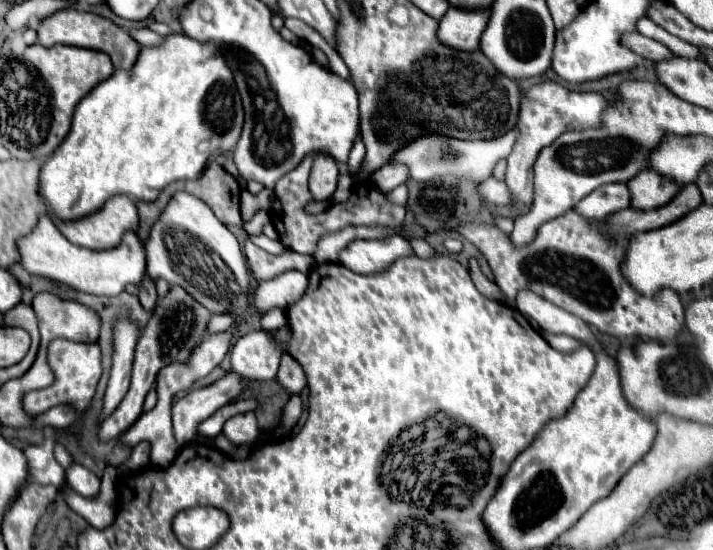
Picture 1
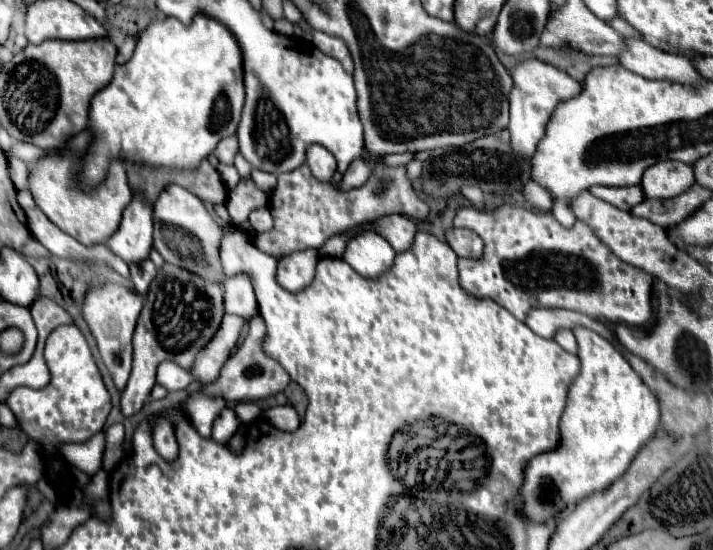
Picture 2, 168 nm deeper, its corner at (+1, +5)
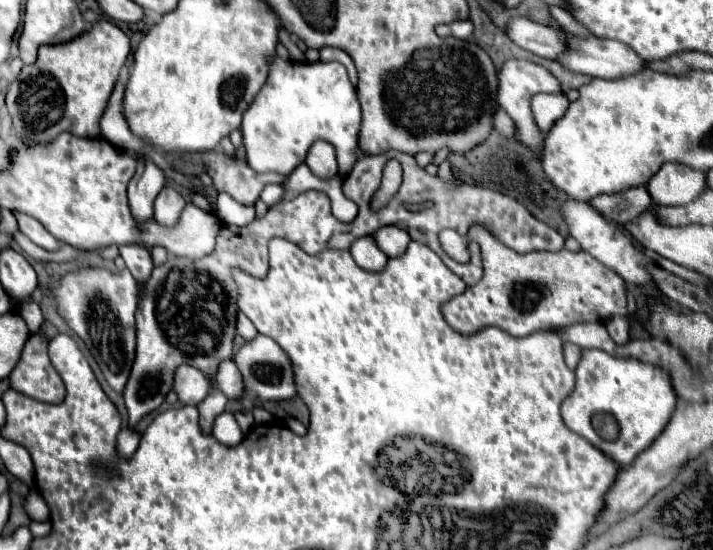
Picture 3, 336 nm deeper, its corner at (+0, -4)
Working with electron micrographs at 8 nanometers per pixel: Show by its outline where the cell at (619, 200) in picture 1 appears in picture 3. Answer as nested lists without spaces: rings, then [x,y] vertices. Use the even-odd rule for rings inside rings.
[[[637,186],[633,190],[625,190],[621,194],[601,194],[591,200],[591,206],[597,208],[603,216],[611,218],[617,224],[627,224],[637,220],[651,206],[649,192],[645,186]]]

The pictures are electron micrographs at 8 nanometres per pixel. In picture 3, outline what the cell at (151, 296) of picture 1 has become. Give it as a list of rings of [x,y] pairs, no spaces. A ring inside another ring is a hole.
[[[125,244],[125,246],[119,246],[119,254],[123,256],[127,270],[133,274],[137,284],[143,286],[151,278],[151,270],[153,270],[149,250],[139,244]]]

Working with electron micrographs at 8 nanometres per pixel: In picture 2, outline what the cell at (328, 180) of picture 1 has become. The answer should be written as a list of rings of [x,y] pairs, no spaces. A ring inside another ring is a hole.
[[[310,145],[306,149],[306,163],[316,179],[326,183],[332,181],[332,175],[336,173],[336,159],[328,149],[320,145]]]

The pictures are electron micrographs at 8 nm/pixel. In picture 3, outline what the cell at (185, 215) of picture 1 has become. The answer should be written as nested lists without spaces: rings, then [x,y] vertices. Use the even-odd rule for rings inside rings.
[[[165,186],[155,198],[155,222],[173,228],[183,208],[185,208],[185,198],[173,186]]]

